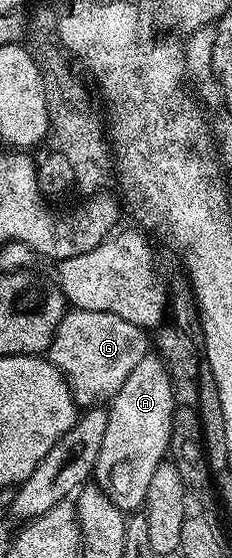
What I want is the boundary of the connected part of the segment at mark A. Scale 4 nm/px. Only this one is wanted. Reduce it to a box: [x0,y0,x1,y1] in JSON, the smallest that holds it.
[95,354,174,514]

